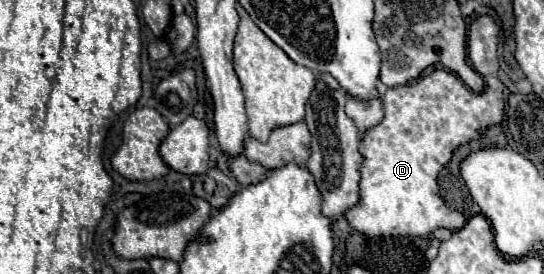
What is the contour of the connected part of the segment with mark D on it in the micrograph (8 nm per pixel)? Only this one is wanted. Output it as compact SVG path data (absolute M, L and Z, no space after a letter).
M478 17L468 31L468 59L474 71L484 77L482 93L470 91L470 87L466 87L458 75L446 69L436 69L434 73L418 79L412 85L388 87L384 91L382 103L386 109L386 117L376 127L370 127L370 131L364 131L360 141L360 153L364 155L364 163L360 169L360 199L344 213L344 219L352 229L366 237L426 237L440 227L446 227L450 231L458 231L464 227L466 217L456 209L446 207L446 203L442 203L442 197L438 195L438 173L450 161L450 155L458 145L476 139L488 125L502 121L504 85L498 81L496 75L500 67L496 49L498 27L494 19Z

